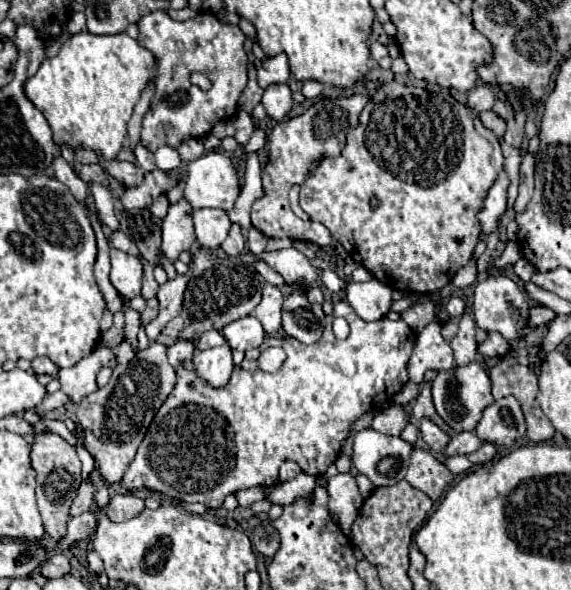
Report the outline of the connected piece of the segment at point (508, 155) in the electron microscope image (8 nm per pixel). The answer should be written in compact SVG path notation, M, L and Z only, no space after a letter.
M500 139L500 144L505 157L505 173L509 177L509 207L513 207L515 199L517 199L517 183L519 183L519 165L521 165L521 149L515 149L515 147L509 147L507 143L504 143Z

